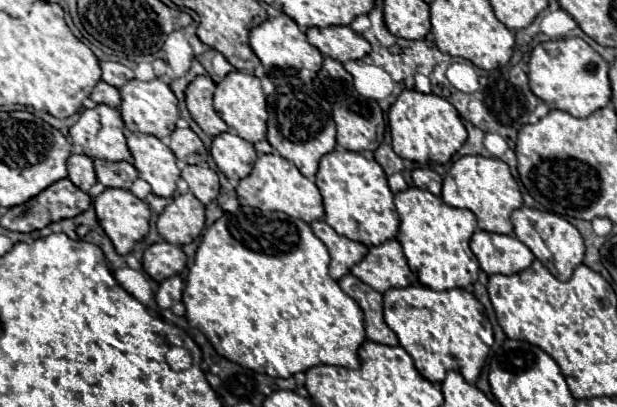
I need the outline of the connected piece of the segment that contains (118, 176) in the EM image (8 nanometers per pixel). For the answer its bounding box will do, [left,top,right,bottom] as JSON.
[95,159,139,189]

